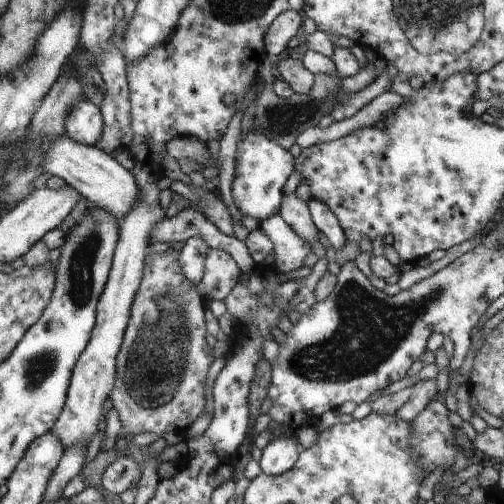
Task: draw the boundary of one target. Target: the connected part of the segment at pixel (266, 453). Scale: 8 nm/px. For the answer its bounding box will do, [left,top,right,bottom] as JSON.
[259,435,299,476]

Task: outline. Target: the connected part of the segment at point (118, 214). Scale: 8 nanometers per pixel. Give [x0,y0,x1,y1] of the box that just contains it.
[41,135,138,221]

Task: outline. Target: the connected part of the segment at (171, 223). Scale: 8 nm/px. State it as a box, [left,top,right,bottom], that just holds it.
[151,208,256,275]

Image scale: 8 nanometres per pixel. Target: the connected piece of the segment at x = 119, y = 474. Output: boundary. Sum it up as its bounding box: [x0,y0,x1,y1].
[103,457,143,495]

